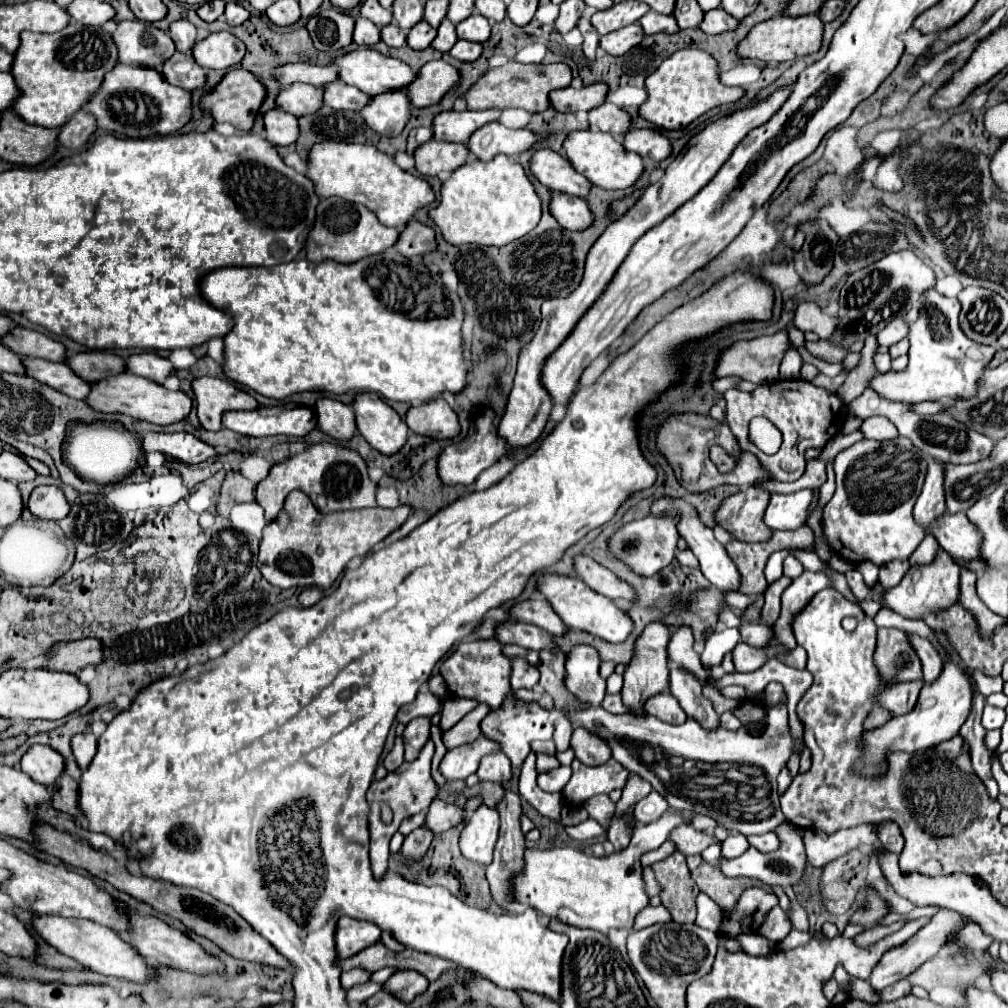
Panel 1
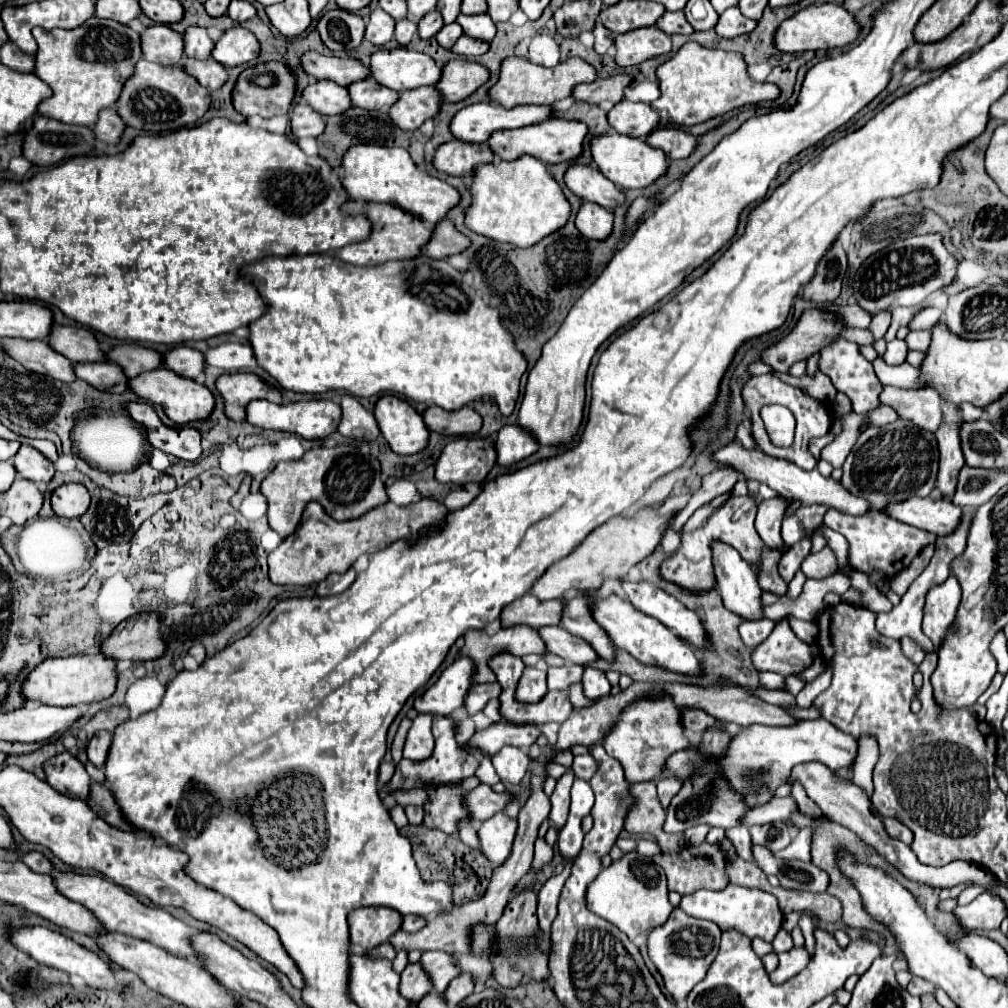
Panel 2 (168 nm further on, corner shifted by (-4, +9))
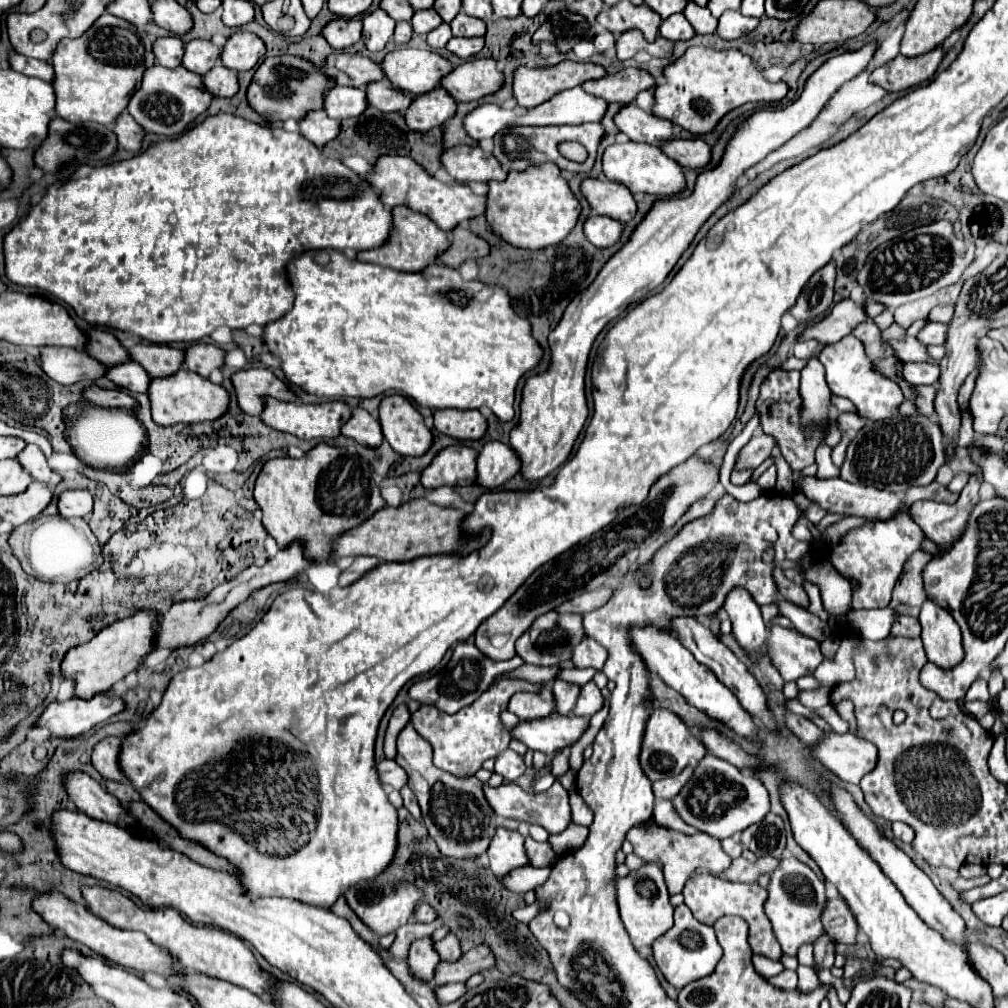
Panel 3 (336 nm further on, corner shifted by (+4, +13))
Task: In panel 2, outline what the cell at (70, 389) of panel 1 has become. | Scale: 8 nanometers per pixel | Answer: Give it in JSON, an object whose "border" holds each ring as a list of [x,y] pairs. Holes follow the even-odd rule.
{"border":[[[103,361],[103,363],[77,363],[75,375],[89,385],[109,391],[109,393],[125,393],[129,391],[129,377],[117,363]]]}

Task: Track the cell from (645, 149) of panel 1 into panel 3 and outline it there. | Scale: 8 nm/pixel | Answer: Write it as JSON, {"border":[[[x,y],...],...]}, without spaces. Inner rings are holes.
{"border":[[[695,137],[695,139],[671,139],[669,143],[663,141],[661,151],[665,151],[665,155],[675,159],[685,169],[705,167],[709,163],[709,155],[711,155],[711,147],[699,137]]]}

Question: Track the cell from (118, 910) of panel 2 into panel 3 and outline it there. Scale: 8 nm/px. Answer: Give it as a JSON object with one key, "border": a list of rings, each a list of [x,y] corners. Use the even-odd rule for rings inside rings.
{"border":[[[83,885],[81,887],[81,895],[83,901],[87,903],[87,909],[105,919],[107,923],[119,927],[119,929],[131,929],[131,931],[141,931],[145,933],[151,943],[163,947],[169,951],[169,955],[173,955],[177,959],[177,963],[191,971],[191,973],[205,973],[211,975],[215,979],[223,979],[229,981],[233,985],[239,985],[243,989],[249,989],[255,995],[265,995],[269,989],[269,973],[265,973],[253,953],[249,951],[249,947],[235,935],[215,929],[215,927],[201,927],[201,925],[191,925],[189,921],[185,921],[179,911],[175,909],[141,909],[139,905],[135,905],[129,897],[125,897],[121,891],[115,889],[105,889],[99,885]]]}

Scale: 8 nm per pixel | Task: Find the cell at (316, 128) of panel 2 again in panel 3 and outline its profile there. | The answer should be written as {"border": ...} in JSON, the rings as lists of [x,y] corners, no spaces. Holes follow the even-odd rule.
{"border":[[[323,109],[309,111],[299,121],[299,133],[305,139],[311,139],[313,145],[323,147],[327,141],[331,141],[331,139],[335,139],[335,135],[339,135],[339,121],[329,119]]]}

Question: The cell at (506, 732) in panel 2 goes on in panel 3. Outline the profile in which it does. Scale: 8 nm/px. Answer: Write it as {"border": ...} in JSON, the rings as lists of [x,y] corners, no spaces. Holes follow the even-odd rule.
{"border":[[[549,715],[547,719],[533,719],[533,721],[519,721],[515,729],[511,729],[511,737],[525,743],[529,749],[543,751],[551,755],[557,749],[565,749],[573,745],[583,731],[587,729],[583,717],[563,717],[563,715]]]}

